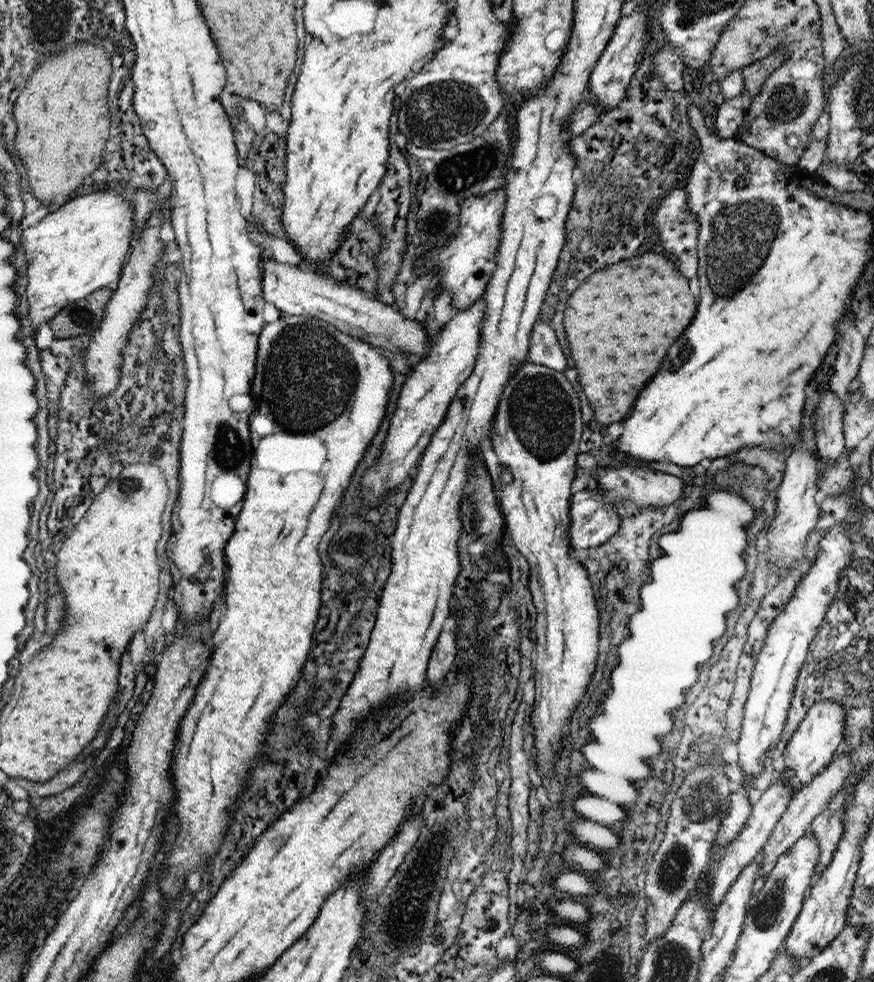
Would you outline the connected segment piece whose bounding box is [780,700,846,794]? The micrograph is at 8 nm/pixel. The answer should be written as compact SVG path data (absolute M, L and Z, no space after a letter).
M818 701L810 708L806 718L794 731L782 754L785 769L780 771L780 774L793 788L793 794L806 786L806 783L809 783L815 774L828 768L828 764L832 762L839 746L844 742L845 728L846 714L844 714L844 710L842 710L842 706L838 704L838 701Z

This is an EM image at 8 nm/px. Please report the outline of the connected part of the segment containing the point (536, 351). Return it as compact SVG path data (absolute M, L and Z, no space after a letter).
M537 319L533 334L530 335L529 362L536 362L562 372L566 370L566 356L556 340L556 334L550 326Z

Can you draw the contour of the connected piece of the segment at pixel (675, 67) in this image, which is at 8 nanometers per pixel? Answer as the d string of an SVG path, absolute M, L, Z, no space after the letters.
M664 45L660 53L655 55L656 69L651 74L658 73L666 89L679 91L686 86L686 64L675 47Z

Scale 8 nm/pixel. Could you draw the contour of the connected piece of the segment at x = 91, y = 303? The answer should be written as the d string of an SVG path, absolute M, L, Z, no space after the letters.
M105 287L66 305L66 310L58 312L57 317L50 318L49 326L54 331L55 338L76 338L84 334L92 335L100 326L104 311L113 290Z

